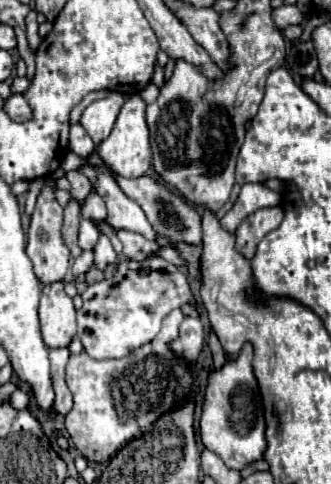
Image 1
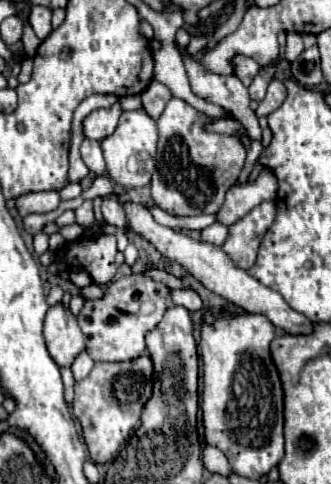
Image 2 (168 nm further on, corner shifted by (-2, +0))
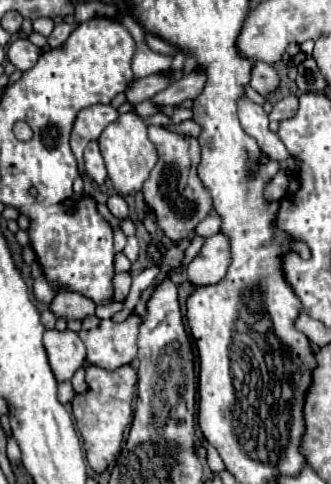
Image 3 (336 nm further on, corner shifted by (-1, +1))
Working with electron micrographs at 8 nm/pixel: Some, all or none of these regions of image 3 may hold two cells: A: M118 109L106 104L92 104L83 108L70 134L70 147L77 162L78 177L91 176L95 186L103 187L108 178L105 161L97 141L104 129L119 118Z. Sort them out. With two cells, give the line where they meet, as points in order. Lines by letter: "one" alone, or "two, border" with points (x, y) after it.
A: two, border (90, 141), (82, 153), (85, 177)

